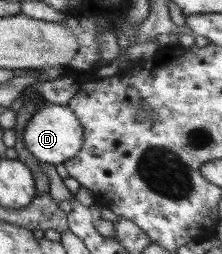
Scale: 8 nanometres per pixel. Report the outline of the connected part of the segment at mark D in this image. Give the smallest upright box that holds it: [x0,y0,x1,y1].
[22,101,84,166]

